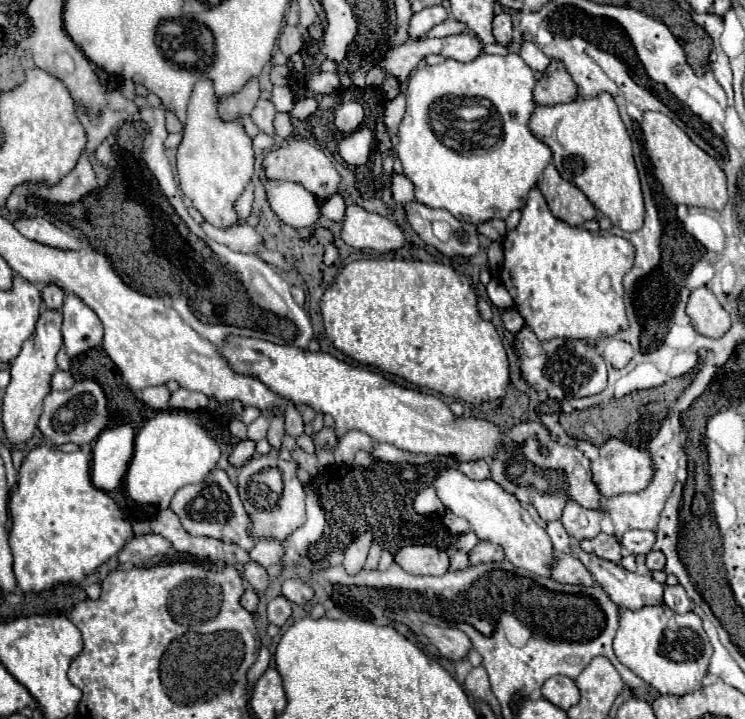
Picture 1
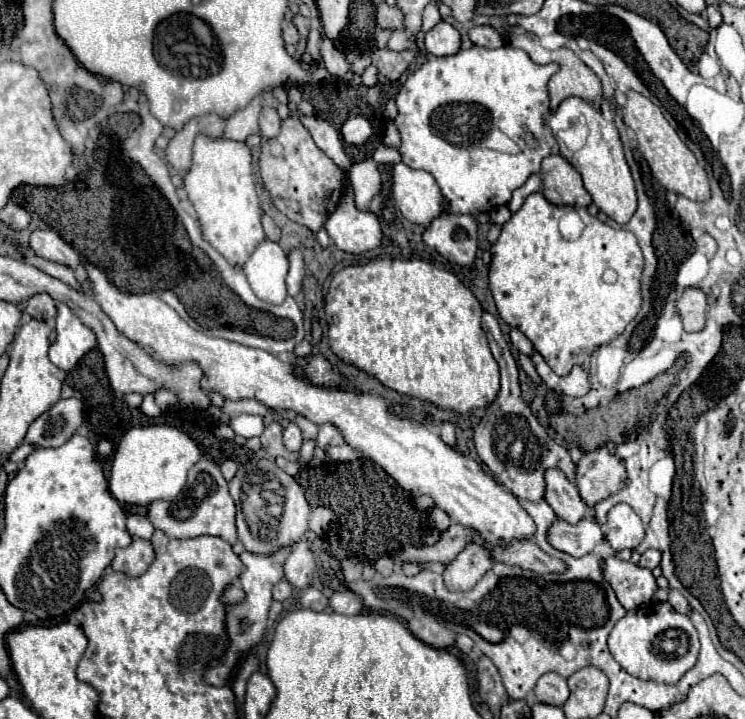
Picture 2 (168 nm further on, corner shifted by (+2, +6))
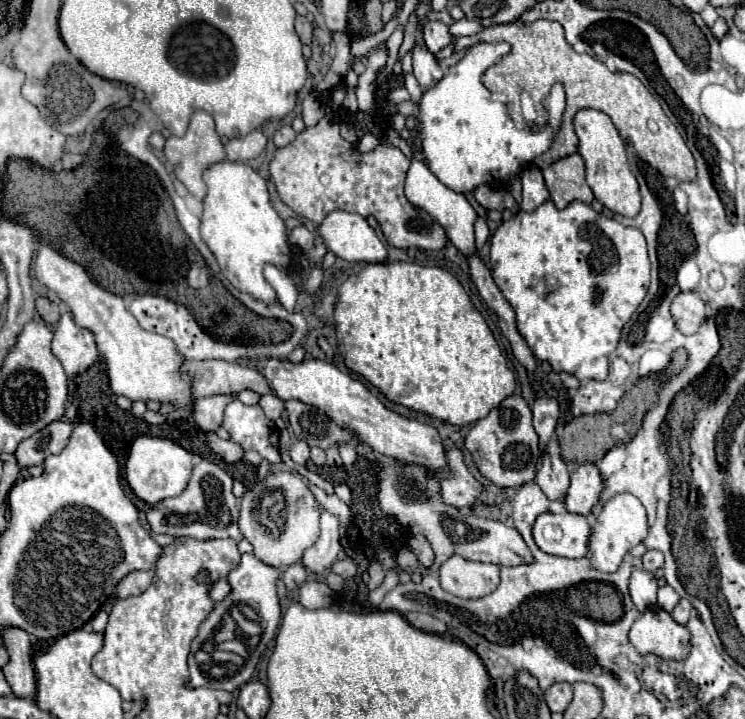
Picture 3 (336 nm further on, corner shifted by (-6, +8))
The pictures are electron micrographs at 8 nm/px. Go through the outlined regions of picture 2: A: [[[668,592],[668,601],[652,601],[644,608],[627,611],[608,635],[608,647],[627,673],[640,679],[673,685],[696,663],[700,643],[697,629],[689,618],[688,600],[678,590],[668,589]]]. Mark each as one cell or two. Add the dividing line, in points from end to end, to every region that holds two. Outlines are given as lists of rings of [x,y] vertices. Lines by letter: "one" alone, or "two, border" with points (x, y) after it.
A: two, border (668, 600), (668, 603), (676, 611), (688, 614)

